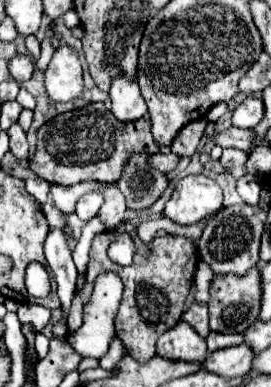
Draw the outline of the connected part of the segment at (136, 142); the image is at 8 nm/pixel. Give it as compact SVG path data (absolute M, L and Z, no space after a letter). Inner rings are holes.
M94 102L80 110L58 114L56 118L48 120L36 132L36 136L38 136L36 152L28 160L28 168L36 176L48 180L50 184L60 184L60 186L72 186L68 184L68 174L74 174L74 184L86 180L114 184L120 180L124 164L132 154L160 152L158 144L152 138L148 118L140 118L134 122L120 122L104 106L104 102Z

